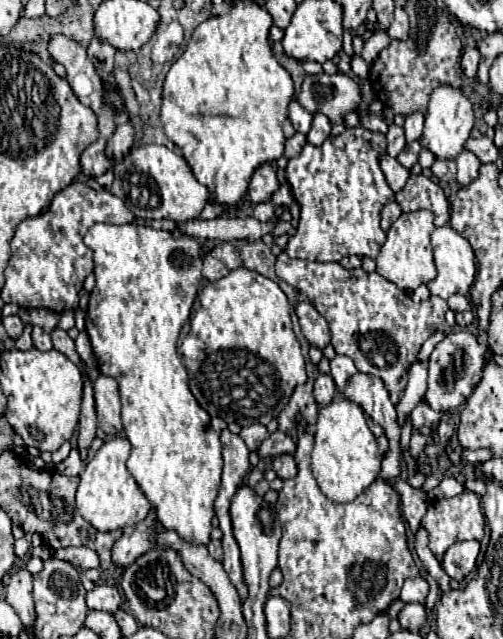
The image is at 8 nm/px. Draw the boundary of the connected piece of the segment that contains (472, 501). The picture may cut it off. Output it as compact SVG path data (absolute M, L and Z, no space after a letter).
M464 491L462 495L456 495L456 497L450 497L450 499L432 501L428 505L428 513L422 521L424 521L424 527L428 527L428 533L430 533L430 551L438 559L442 559L446 549L450 545L458 543L458 541L466 541L466 539L482 541L484 525L486 525L482 509L480 509L480 499L478 499L476 493L470 493L470 491Z

